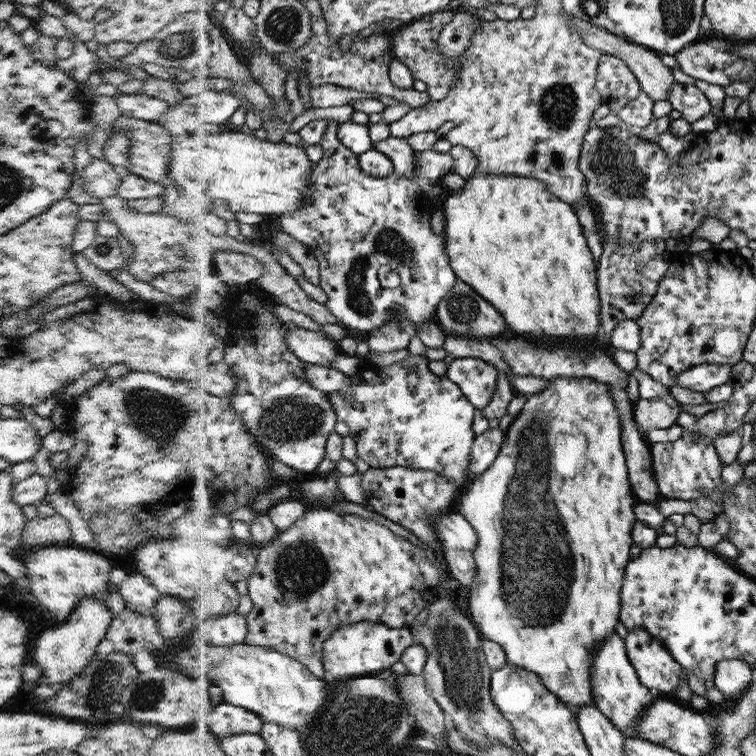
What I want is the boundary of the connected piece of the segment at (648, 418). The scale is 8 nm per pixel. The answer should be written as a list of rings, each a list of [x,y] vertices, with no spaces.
[[[670,388],[665,396],[652,399],[640,398],[634,403],[633,420],[641,433],[670,428],[677,424],[682,408],[669,390]]]

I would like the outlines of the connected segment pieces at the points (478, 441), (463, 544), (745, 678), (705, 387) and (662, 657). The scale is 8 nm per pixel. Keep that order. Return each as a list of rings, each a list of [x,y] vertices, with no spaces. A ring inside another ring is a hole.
[[[502,427],[485,430],[475,437],[475,444],[472,444],[470,464],[473,479],[490,468],[500,452],[504,438],[505,432]]]
[[[446,512],[436,516],[436,528],[445,551],[464,549],[474,552],[478,536],[474,527],[462,514]]]
[[[720,660],[716,662],[713,678],[715,687],[725,698],[737,696],[752,682],[751,665],[743,660]]]
[[[700,364],[682,372],[674,385],[690,391],[706,393],[731,379],[729,364]]]
[[[644,628],[629,630],[625,644],[627,655],[639,673],[640,680],[655,695],[672,695],[682,683],[682,667],[652,633]]]

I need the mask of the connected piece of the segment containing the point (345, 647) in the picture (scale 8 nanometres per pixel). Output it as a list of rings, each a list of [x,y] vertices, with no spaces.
[[[356,622],[342,626],[332,633],[324,645],[325,679],[330,682],[355,679],[360,676],[377,676],[403,659],[408,648],[417,643],[412,629],[391,628],[383,623]]]

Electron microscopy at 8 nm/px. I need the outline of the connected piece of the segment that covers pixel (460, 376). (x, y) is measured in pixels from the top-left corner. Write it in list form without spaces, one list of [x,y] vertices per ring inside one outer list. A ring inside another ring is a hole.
[[[456,357],[448,366],[446,377],[454,381],[476,409],[482,410],[491,402],[497,390],[500,372],[478,357]]]

